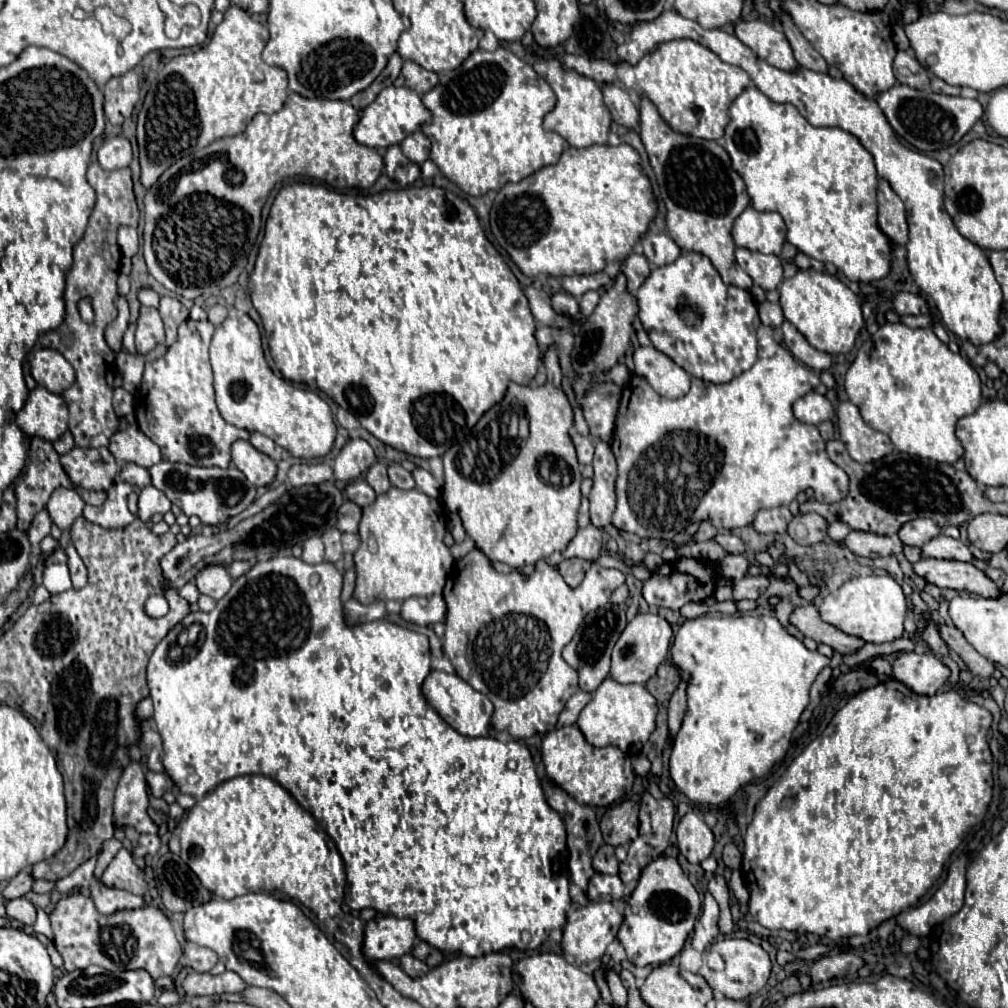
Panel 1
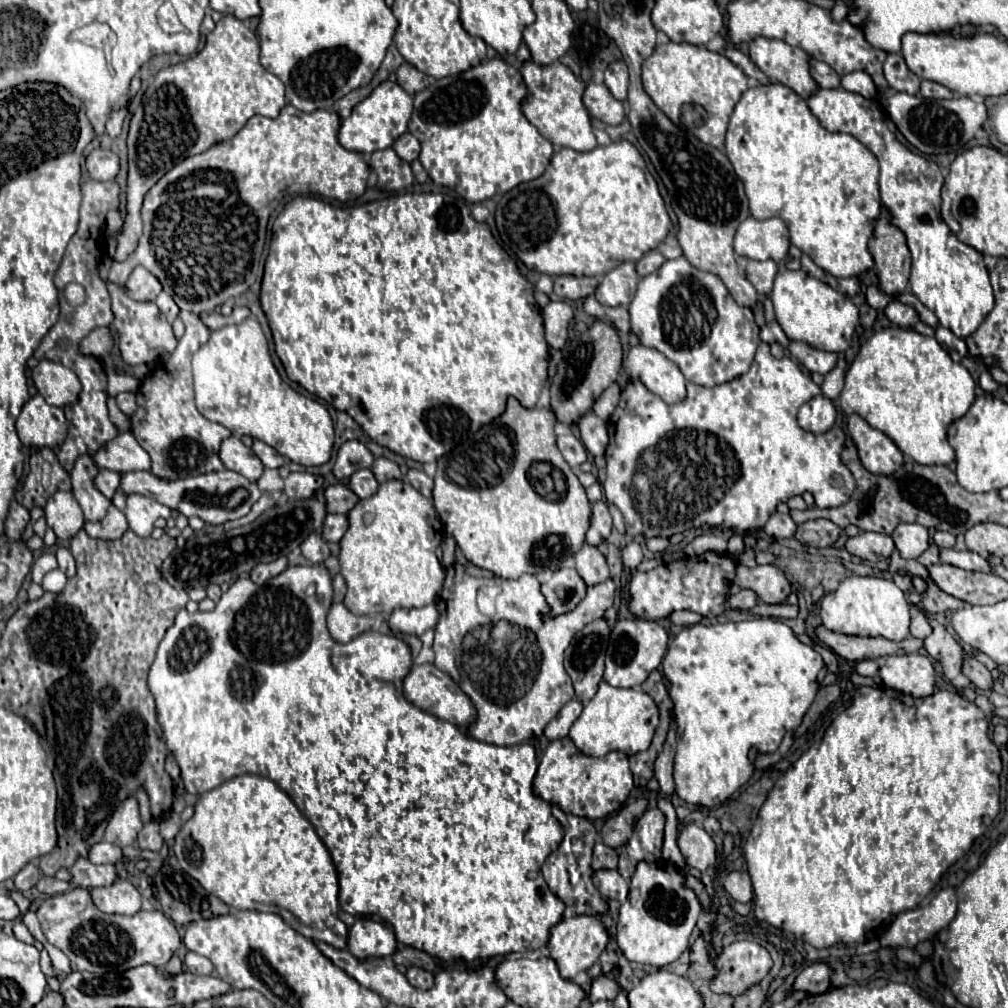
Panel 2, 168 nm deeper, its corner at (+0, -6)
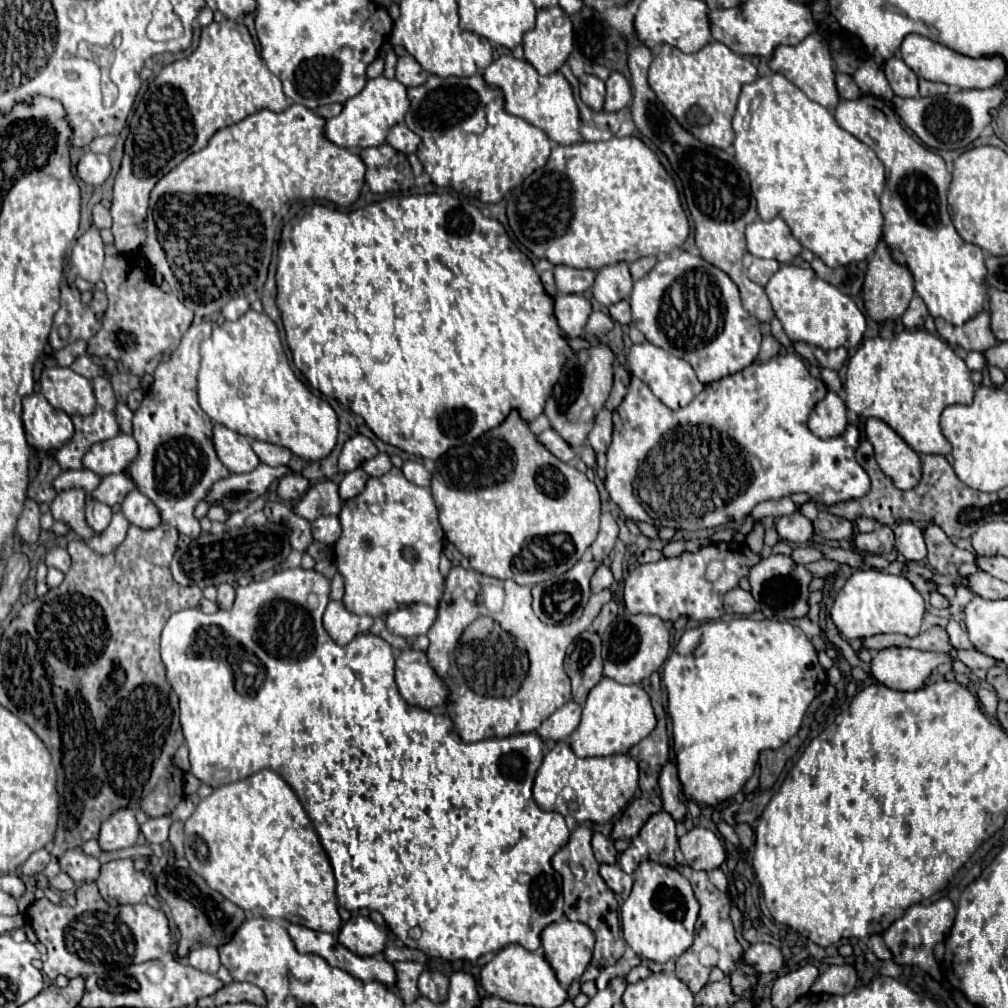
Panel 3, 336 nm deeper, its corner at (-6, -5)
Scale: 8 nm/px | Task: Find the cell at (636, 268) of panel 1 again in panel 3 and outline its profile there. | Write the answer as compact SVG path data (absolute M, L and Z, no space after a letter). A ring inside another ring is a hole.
M617 263L617 265L607 265L601 267L595 273L595 283L593 283L593 297L609 307L625 297L629 297L633 289L633 279L629 273L629 265L627 263Z

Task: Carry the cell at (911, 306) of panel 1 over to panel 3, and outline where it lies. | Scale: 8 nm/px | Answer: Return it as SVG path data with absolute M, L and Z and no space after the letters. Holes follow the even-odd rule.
M913 297L901 321L907 329L923 329L923 323L927 317L929 317L929 311L927 311L925 303L921 301L921 297Z

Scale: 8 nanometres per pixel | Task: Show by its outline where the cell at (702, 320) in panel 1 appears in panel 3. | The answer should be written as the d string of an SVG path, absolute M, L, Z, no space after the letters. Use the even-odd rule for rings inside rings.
M687 251L679 253L681 255L665 257L641 281L633 283L633 291L629 297L633 315L631 325L635 325L647 337L649 343L691 363L701 383L711 383L721 377L733 375L753 363L761 345L759 321L751 313L743 311L739 289L727 273L723 273L719 267L713 267L699 255L691 255Z

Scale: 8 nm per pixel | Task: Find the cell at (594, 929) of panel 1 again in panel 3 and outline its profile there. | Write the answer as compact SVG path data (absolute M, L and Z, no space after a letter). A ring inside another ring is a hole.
M557 921L541 931L545 959L563 987L569 987L587 969L593 941L593 931L579 921Z

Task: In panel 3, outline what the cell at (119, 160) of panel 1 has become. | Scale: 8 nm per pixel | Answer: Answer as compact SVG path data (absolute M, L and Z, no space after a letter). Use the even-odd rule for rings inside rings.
M85 153L79 163L77 163L77 177L85 181L87 185L101 185L111 173L111 163L107 155L97 155L97 153Z

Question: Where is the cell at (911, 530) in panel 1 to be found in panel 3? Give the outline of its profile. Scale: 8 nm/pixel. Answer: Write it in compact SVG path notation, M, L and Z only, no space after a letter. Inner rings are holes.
M911 521L899 523L893 531L895 531L895 547L907 561L925 559L927 549L923 541L923 531L915 523Z

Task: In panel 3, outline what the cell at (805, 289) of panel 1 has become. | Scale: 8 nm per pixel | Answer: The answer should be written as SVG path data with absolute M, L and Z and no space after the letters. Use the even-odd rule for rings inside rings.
M783 265L765 285L765 293L791 341L803 341L829 351L837 347L853 349L863 339L865 317L857 309L855 301L843 295L831 283L819 279L813 269Z

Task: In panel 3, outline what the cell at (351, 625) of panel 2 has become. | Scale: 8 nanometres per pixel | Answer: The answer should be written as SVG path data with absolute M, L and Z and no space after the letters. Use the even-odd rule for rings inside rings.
M329 601L323 613L323 627L337 645L347 645L355 635L367 633L371 625L373 619L369 615L355 615L347 611L341 601Z

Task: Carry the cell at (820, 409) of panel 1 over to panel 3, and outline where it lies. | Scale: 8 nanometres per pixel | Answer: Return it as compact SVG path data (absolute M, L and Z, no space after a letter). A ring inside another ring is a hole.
M829 391L827 397L813 407L809 415L809 429L821 439L829 439L841 435L845 427L847 427L845 403L837 393Z

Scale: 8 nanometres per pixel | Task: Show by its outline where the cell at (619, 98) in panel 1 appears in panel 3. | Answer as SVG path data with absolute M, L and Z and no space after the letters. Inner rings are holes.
M581 75L581 77L585 77L579 83L581 101L587 107L591 107L593 111L601 111L601 105L603 105L603 99L605 99L605 83L595 75Z

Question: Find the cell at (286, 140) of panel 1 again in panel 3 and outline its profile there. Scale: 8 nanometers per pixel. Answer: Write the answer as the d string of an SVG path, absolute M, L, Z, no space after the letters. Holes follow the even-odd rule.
M291 105L281 113L257 111L235 125L215 131L207 147L185 157L157 181L149 199L147 237L141 253L195 315L219 313L227 301L263 289L275 231L295 201L325 199L337 207L355 203L365 185L365 163L357 153L327 141L323 125L325 119L303 105Z

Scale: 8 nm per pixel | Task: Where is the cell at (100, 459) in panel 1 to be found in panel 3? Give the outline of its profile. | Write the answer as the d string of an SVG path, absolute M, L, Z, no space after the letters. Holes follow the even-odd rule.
M87 501L85 519L87 519L87 523L89 523L89 527L93 531L101 533L111 521L111 507L109 505L101 505L99 501Z

